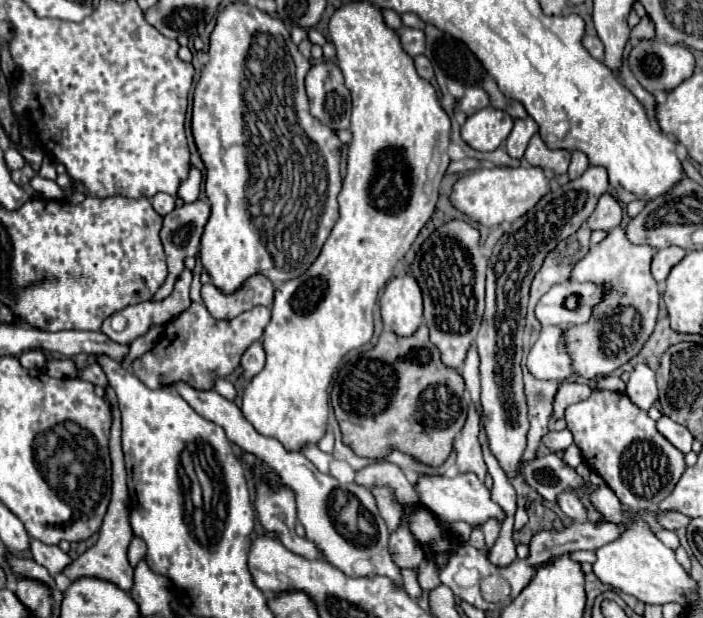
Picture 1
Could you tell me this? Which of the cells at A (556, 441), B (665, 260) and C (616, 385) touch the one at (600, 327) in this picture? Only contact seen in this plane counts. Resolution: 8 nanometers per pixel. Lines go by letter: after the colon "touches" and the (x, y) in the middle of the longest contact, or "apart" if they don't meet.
A: apart
B: touches (651, 271)
C: touches (602, 376)

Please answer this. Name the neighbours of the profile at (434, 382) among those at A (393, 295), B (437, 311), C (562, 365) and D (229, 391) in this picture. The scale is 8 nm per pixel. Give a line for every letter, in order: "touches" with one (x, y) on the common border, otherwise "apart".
A: touches (403, 335)
B: touches (438, 349)
C: apart
D: apart

